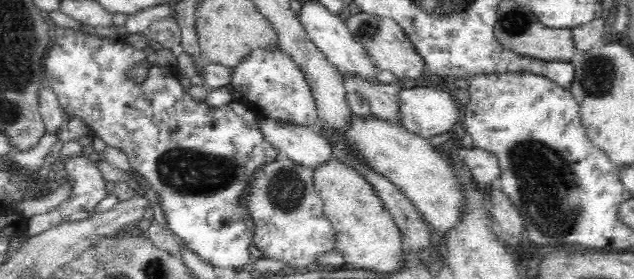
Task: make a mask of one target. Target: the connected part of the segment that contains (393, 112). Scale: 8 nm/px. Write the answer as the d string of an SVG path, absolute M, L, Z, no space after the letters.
M344 78L354 80L356 92L368 99L370 114L388 124L402 125L400 117L400 85L394 82L390 84L366 84L357 78Z

